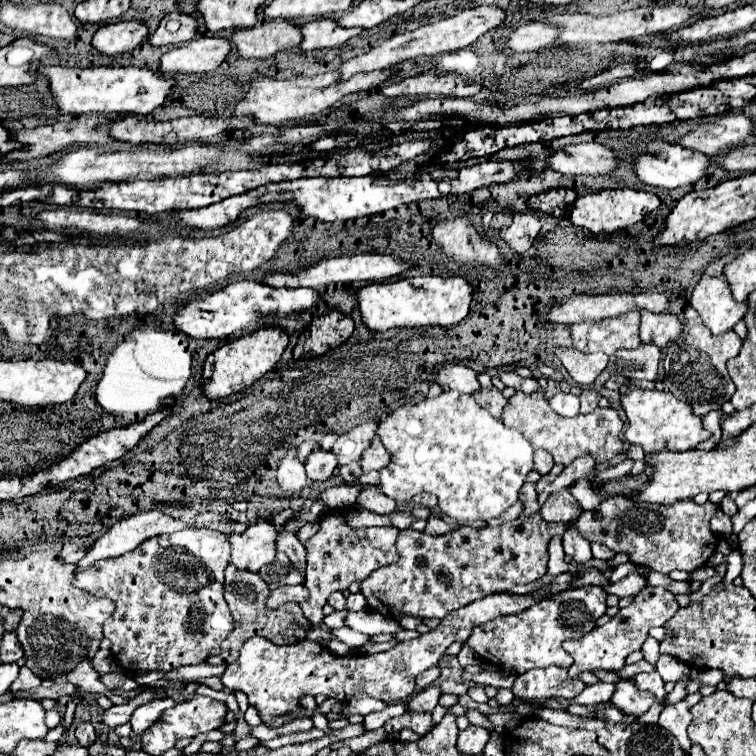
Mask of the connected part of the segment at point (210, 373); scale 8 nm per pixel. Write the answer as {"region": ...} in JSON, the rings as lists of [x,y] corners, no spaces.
{"region":[[[266,326],[252,334],[240,336],[228,344],[224,344],[220,350],[208,356],[204,364],[204,380],[206,380],[206,396],[210,398],[228,398],[232,394],[242,392],[244,388],[250,388],[258,378],[262,378],[268,370],[274,368],[274,364],[280,360],[284,348],[288,346],[288,334],[278,326]]]}

